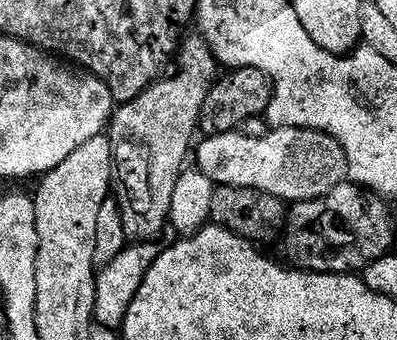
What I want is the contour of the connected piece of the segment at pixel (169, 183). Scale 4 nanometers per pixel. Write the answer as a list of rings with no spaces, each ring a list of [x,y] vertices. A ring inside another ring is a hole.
[[[200,34],[185,35],[174,57],[176,73],[161,75],[138,98],[125,100],[112,113],[110,139],[112,141],[112,192],[122,210],[122,226],[125,237],[132,242],[152,242],[168,224],[170,202],[174,198],[174,186],[186,170],[194,141],[200,126],[200,111],[208,92],[218,79],[218,61]]]

